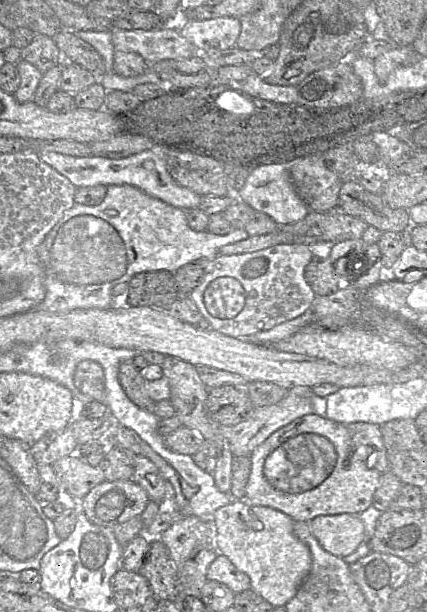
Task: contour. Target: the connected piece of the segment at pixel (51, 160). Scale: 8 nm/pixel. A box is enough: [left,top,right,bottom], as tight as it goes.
[39,144,202,210]

